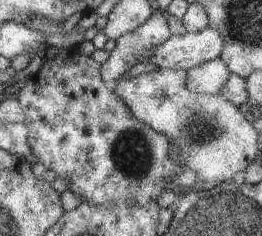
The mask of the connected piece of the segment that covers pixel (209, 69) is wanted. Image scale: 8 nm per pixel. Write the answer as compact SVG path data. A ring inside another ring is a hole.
M217 57L187 71L187 89L202 95L214 95L226 86L229 75L229 67Z

